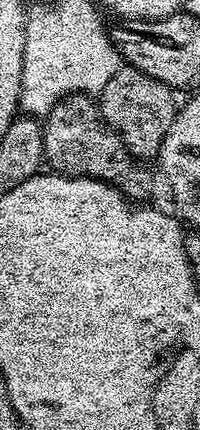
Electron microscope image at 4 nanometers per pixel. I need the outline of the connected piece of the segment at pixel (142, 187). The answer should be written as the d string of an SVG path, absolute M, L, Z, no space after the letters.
M83 93L79 95L67 95L65 99L59 99L54 105L54 109L50 109L46 118L43 120L42 126L44 128L44 161L45 164L55 174L58 175L72 175L76 179L102 179L105 183L108 183L111 187L116 187L120 192L124 194L125 199L129 201L148 201L152 195L152 190L156 187L157 176L154 174L152 176L151 166L145 165L141 160L136 159L131 153L130 149L126 149L126 145L120 139L120 134L117 131L113 131L111 127L108 126L108 123L100 116L100 109L97 103L97 100L91 95L85 95Z

